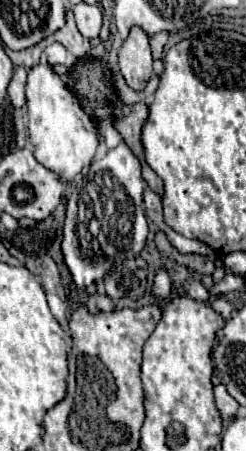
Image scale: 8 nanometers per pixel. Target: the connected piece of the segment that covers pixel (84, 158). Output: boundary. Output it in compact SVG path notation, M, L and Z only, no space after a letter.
M38 63L28 73L26 85L28 105L28 133L34 145L34 157L46 169L60 175L62 181L70 183L84 167L94 159L98 147L98 127L82 111L78 99L68 91L66 83L52 71L48 63Z

